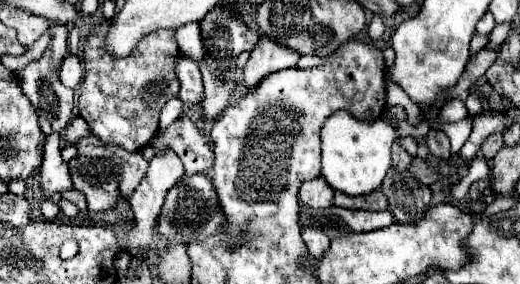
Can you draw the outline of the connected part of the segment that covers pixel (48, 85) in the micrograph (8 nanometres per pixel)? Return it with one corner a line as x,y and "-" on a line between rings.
52,22
50,24
50,34
52,40
44,52
44,58
40,60
34,60
32,64
28,64
22,72
18,72
18,80
20,80
20,86
22,86
22,92
26,94
26,98
32,102
32,106
36,108
38,112
38,118
40,118
40,128
42,132
48,136
52,132
60,132
64,130
70,120
72,120
72,110
74,110
74,90
72,88
66,88
58,76
54,74
54,70
62,64
64,56
66,56
66,40
68,40
68,28
58,24
58,22

